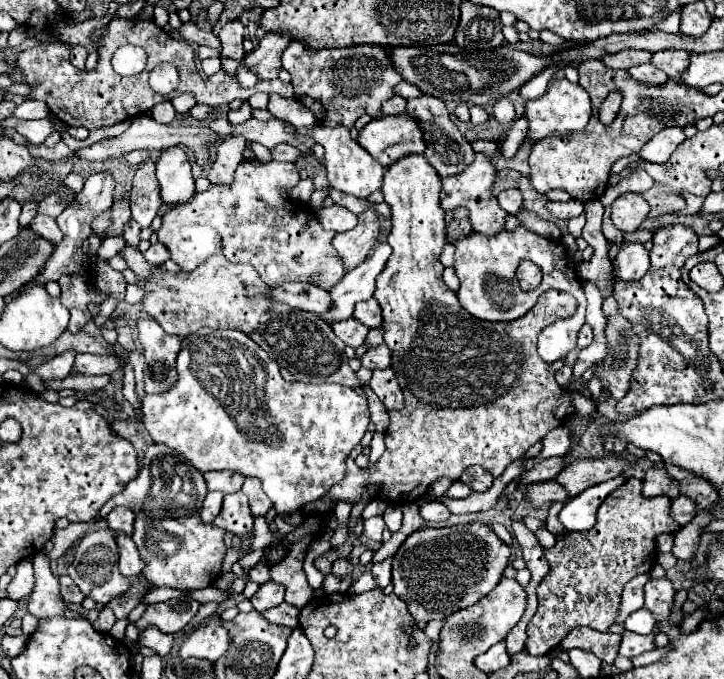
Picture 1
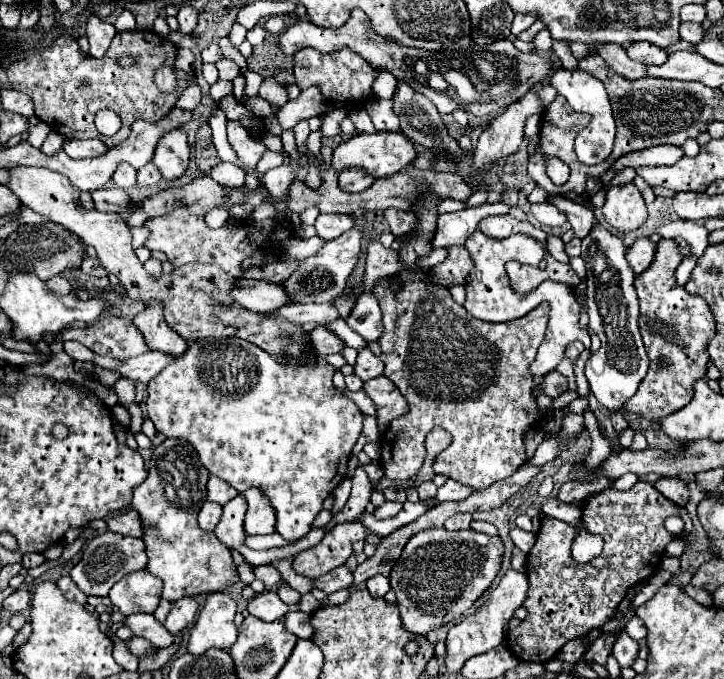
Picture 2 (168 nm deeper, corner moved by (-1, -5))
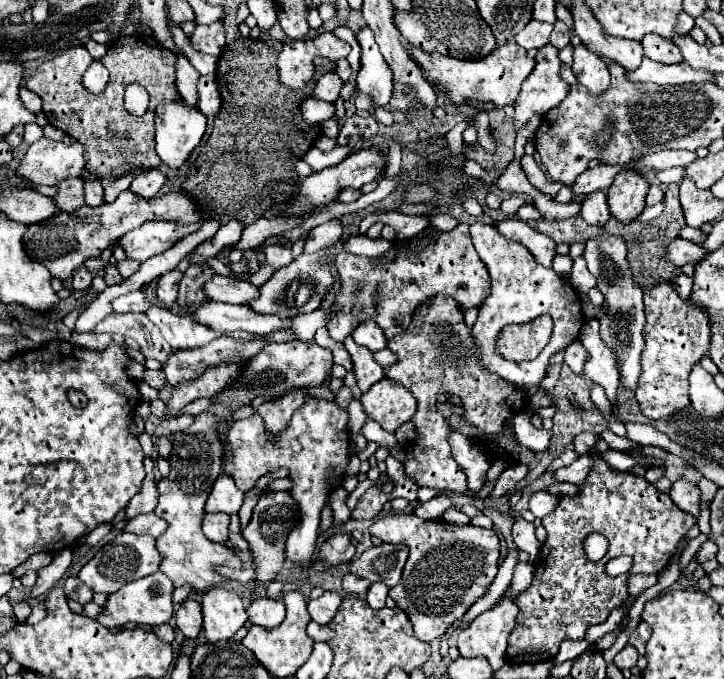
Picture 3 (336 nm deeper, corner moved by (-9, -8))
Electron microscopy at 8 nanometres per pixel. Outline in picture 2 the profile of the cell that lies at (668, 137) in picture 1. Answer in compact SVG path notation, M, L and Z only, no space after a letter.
M658 145L658 147L650 147L650 149L642 149L642 151L632 151L628 155L622 155L620 159L616 159L610 169L614 171L622 171L626 167L660 167L660 165L672 165L678 159L684 157L684 151L680 147L674 145Z

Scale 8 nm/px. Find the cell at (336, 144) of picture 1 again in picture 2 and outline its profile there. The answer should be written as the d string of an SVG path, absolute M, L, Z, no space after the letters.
M342 171L338 175L338 187L346 193L360 193L366 191L376 179L372 175L366 175L364 171Z

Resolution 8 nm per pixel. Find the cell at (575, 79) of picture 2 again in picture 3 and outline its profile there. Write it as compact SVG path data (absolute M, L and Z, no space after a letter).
M580 44L574 50L574 62L572 62L572 72L578 78L578 82L588 88L590 96L604 94L606 88L610 86L610 74L606 64L592 54L584 44Z

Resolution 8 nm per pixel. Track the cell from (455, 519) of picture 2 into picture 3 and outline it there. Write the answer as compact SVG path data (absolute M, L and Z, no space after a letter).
M452 506L450 510L446 510L446 512L442 514L442 518L444 518L446 522L450 522L450 524L456 524L456 526L468 526L468 524L470 524L470 518L464 516L462 512L458 512L454 506Z

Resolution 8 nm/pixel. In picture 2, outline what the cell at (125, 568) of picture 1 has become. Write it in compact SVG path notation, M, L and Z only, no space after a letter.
M146 569L120 579L108 593L108 599L122 615L154 613L162 595L162 579L150 575Z

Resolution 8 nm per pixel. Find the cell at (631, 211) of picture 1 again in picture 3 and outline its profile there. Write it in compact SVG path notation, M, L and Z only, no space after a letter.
M622 172L618 174L618 178L614 180L614 184L608 188L608 206L610 206L610 214L628 224L634 222L644 206L646 206L646 194L648 194L648 182L642 174L636 172Z

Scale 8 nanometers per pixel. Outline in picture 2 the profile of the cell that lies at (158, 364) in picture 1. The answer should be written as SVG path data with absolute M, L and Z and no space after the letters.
M158 301L146 305L146 309L134 317L134 325L146 335L146 343L150 343L150 349L174 355L184 353L188 349L186 341L174 331L170 331L170 327L166 325L162 303Z

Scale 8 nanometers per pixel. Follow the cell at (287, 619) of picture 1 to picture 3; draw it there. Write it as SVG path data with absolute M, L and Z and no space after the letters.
M310 620L310 624L308 624L308 636L314 642L328 642L334 636L334 632L328 626L322 626L322 624L316 624L314 620Z

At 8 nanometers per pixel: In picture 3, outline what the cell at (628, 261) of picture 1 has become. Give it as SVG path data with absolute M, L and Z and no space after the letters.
M674 238L670 240L670 244L666 246L664 254L660 256L662 262L670 262L674 266L684 266L688 262L700 262L706 256L704 248L690 242L690 240L682 240L682 238Z

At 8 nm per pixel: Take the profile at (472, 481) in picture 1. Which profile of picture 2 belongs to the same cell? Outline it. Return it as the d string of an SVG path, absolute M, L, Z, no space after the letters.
M448 479L446 485L438 487L438 491L436 491L436 501L438 501L438 503L442 503L442 501L462 501L462 499L466 499L466 495L470 495L470 493L472 493L470 487L462 485L462 483L458 483L458 481Z

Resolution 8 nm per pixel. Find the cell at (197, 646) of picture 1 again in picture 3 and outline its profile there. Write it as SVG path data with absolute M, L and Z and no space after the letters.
M212 588L202 594L206 642L230 640L248 620L242 598L226 588Z

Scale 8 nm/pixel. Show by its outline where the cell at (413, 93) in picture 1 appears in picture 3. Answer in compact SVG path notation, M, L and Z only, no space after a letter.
M368 26L358 32L358 42L362 46L362 68L356 78L358 90L370 94L378 106L386 106L392 94L392 70L386 66L386 60L382 58Z

